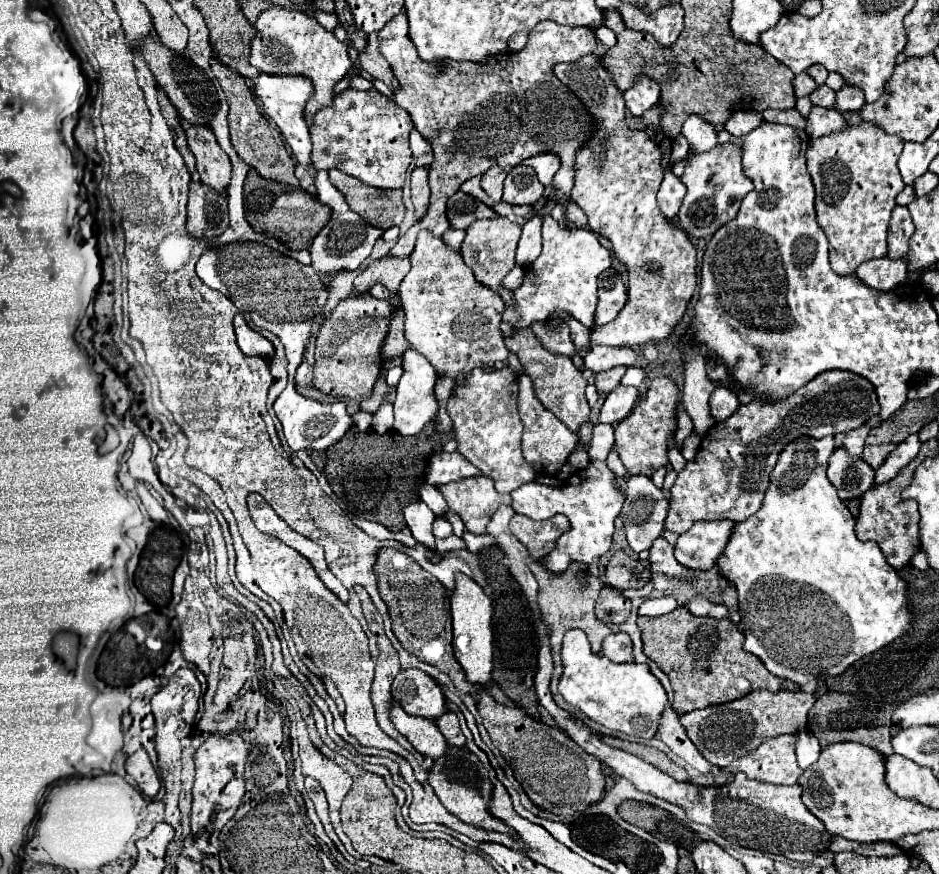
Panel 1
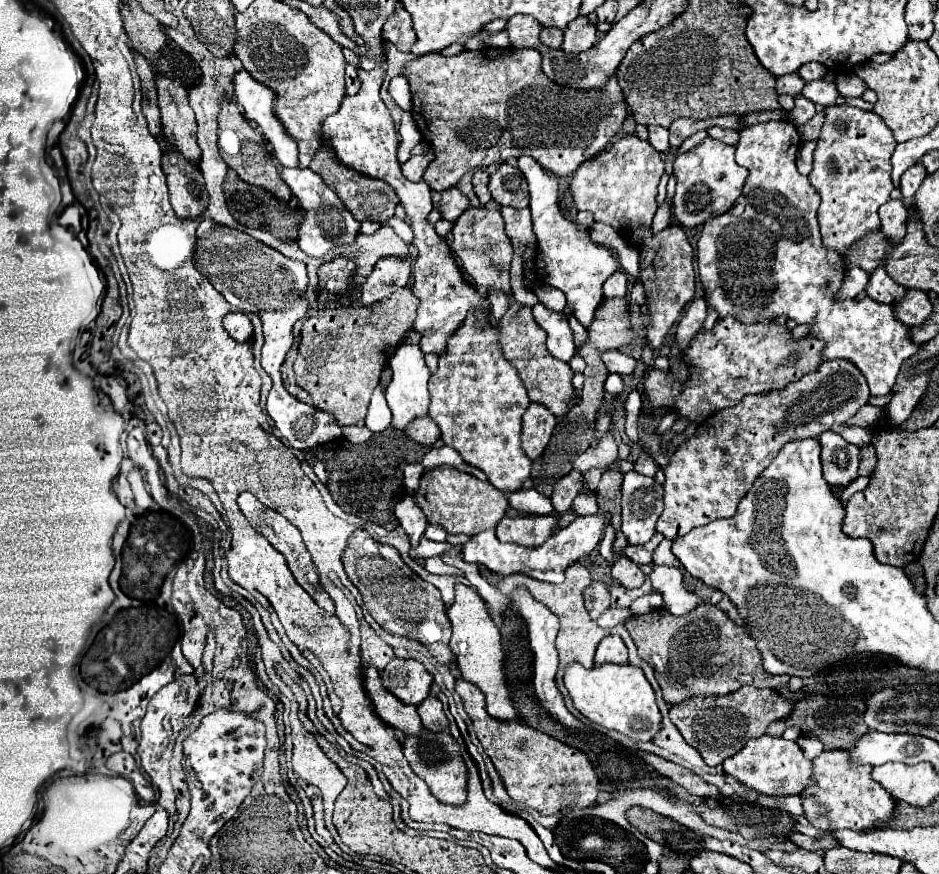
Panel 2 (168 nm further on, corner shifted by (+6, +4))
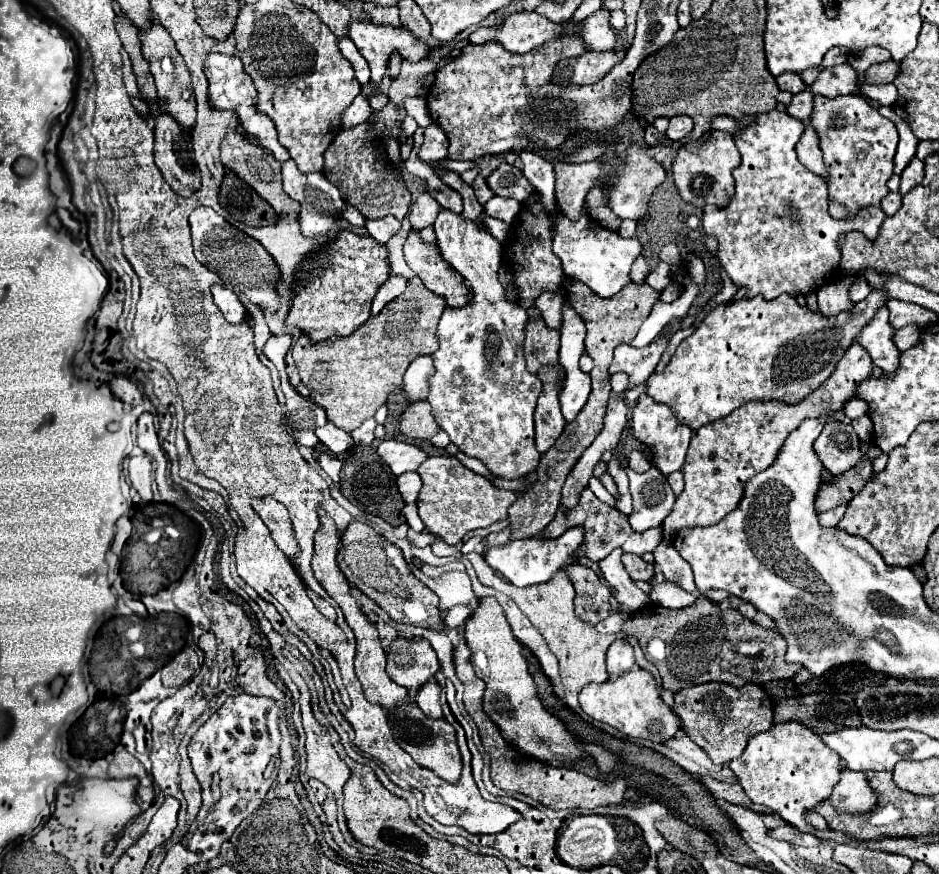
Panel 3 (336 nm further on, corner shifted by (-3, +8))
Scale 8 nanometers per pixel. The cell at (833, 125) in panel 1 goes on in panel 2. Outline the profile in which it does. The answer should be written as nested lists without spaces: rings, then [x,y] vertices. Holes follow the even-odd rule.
[[[796,95],[794,97],[794,109],[788,113],[788,121],[792,121],[794,127],[802,127],[806,125],[816,113],[816,107],[812,101],[808,101],[806,97],[802,95]]]

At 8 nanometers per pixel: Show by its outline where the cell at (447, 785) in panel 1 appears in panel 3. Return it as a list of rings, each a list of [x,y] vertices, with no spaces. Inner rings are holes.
[[[405,703],[389,711],[389,725],[393,729],[393,737],[399,743],[399,747],[407,751],[421,767],[431,769],[437,777],[449,783],[457,783],[461,779],[463,763],[455,739],[455,729],[445,719],[429,719],[415,703]]]

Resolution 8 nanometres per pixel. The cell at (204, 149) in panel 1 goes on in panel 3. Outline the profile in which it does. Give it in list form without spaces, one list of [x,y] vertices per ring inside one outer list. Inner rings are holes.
[[[157,21],[151,25],[149,31],[141,31],[139,39],[143,43],[143,57],[149,61],[151,75],[155,77],[161,109],[165,113],[169,113],[185,129],[193,129],[193,121],[197,117],[197,109],[195,109],[195,97],[193,97],[193,89],[191,89],[191,75],[189,75],[187,65],[183,63],[181,53],[177,53],[175,41],[167,33],[167,29],[163,25],[159,25]]]

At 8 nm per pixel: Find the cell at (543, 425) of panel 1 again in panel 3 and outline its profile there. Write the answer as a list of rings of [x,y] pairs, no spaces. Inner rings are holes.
[[[545,367],[539,371],[539,379],[543,381],[543,393],[539,395],[535,409],[535,445],[539,453],[545,453],[555,443],[567,423],[559,407],[559,377],[561,373],[557,367]]]

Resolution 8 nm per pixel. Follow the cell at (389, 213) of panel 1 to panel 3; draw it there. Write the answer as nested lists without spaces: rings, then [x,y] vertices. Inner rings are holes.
[[[361,123],[337,133],[333,145],[325,151],[323,175],[339,187],[343,199],[359,209],[365,219],[383,219],[385,215],[403,219],[411,205],[411,193],[405,187],[405,181],[395,177],[395,173],[377,159],[375,151],[365,141],[365,131],[365,123]]]

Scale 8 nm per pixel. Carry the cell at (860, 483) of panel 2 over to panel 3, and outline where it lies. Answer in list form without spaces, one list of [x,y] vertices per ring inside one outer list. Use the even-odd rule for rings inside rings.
[[[845,503],[845,505],[839,505],[839,507],[831,509],[831,511],[821,513],[821,525],[825,525],[825,527],[835,527],[835,525],[841,521],[845,509],[847,509],[847,503]]]

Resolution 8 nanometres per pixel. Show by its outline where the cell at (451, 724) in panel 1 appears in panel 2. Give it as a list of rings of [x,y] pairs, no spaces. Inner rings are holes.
[[[426,697],[418,709],[418,715],[422,719],[422,725],[430,731],[446,731],[448,729],[448,719],[444,715],[442,703],[436,697]]]

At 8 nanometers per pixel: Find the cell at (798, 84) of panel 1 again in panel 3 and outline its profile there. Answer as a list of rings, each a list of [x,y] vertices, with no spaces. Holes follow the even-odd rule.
[[[783,73],[777,77],[777,85],[781,91],[789,91],[789,93],[801,93],[805,91],[805,83],[801,81],[801,77],[797,73]]]

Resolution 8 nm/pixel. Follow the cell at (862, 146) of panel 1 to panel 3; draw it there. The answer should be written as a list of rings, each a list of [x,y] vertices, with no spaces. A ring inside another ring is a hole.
[[[815,95],[811,125],[821,135],[823,159],[829,173],[829,199],[847,209],[847,219],[857,217],[861,209],[881,205],[881,199],[889,193],[887,181],[893,175],[893,157],[899,141],[895,123],[879,115],[859,95],[841,95],[835,99]]]

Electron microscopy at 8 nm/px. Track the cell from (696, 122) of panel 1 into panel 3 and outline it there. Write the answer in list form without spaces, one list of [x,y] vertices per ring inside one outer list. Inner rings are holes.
[[[659,261],[659,265],[647,275],[645,281],[647,281],[653,289],[657,289],[657,291],[665,289],[665,287],[671,283],[671,277],[669,277],[669,265],[663,263],[663,261]]]

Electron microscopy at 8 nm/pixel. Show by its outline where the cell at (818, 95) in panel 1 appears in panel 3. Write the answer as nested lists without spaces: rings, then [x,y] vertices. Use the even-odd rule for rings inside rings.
[[[841,63],[835,67],[827,67],[819,73],[817,81],[809,85],[811,93],[823,95],[823,97],[839,97],[839,95],[849,95],[855,93],[857,89],[859,75],[849,63]]]

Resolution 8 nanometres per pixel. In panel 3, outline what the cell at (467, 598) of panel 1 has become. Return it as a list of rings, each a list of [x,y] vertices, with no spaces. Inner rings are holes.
[[[485,597],[485,601],[479,601],[473,615],[465,621],[465,641],[473,653],[479,651],[485,655],[485,663],[473,663],[473,667],[477,677],[483,679],[487,685],[483,695],[483,709],[489,719],[495,721],[495,725],[501,729],[505,741],[515,743],[523,753],[557,767],[563,767],[567,761],[575,761],[577,757],[585,757],[583,745],[565,731],[559,719],[543,709],[537,697],[537,687],[529,675],[521,645],[511,633],[511,627],[497,599]]]

